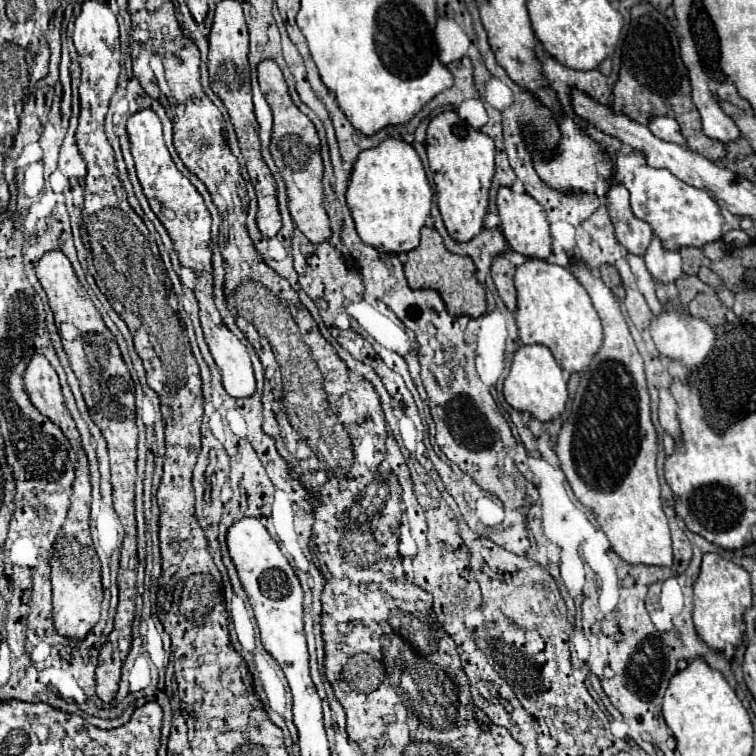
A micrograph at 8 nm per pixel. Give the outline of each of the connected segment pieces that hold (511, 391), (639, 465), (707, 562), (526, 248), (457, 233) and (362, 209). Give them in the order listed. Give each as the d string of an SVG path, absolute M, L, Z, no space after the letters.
M526 345L514 353L510 373L504 381L504 399L520 413L530 413L534 419L546 423L558 419L568 403L566 379L552 353L544 345Z
M580 259L570 261L572 275L588 291L604 329L604 345L582 373L572 411L562 425L556 455L576 499L592 509L612 551L628 565L674 565L672 541L660 501L656 475L656 431L650 421L642 357L628 331L626 319L612 291L594 277Z
M706 553L702 559L700 577L694 583L694 625L700 639L716 651L724 651L728 645L738 647L744 635L744 613L752 605L750 593L750 575L714 553Z
M502 187L498 191L498 215L500 215L500 221L502 221L502 233L508 241L508 245L524 255L526 259L542 259L546 261L552 253L552 237L550 237L550 229L548 229L548 221L546 221L546 213L542 209L542 205L538 201L534 201L528 193L514 193L512 189L508 187Z
M454 111L436 115L428 125L426 151L430 171L434 173L434 185L438 195L438 209L450 237L458 243L474 239L484 227L484 215L488 211L488 195L494 179L494 141L482 131L464 123Z
M386 139L376 149L358 155L346 201L360 239L380 253L400 255L418 247L420 229L430 217L432 189L414 147L398 139Z

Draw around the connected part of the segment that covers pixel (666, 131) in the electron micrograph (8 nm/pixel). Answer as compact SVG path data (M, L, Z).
M652 117L650 119L650 123L648 123L648 129L656 135L656 137L660 137L660 139L664 139L664 141L672 141L672 143L678 143L678 145L686 145L686 139L682 137L682 133L680 133L680 127L678 127L678 123L672 119L672 117Z

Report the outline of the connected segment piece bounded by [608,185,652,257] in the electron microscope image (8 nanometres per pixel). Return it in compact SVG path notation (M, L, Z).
M610 187L608 189L608 213L616 231L618 243L632 255L644 257L650 241L652 241L652 229L648 223L636 219L632 215L630 203L628 203L628 191L624 187Z

